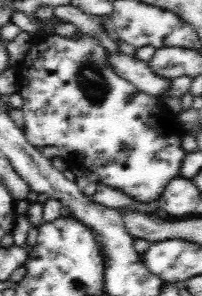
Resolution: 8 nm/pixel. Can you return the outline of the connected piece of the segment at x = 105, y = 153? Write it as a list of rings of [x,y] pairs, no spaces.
[[[80,33],[79,37],[66,38],[58,36],[56,34],[40,36],[31,41],[28,46],[28,52],[24,55],[21,61],[16,64],[16,69],[20,77],[20,88],[17,90],[17,94],[22,97],[24,105],[21,111],[24,113],[24,124],[26,125],[26,131],[23,132],[30,145],[40,150],[46,146],[56,146],[61,150],[61,157],[76,159],[79,164],[89,168],[99,178],[100,182],[108,184],[108,186],[114,186],[114,188],[122,188],[126,194],[130,194],[134,200],[140,200],[140,202],[152,202],[157,201],[159,196],[164,192],[166,184],[173,178],[180,177],[180,166],[182,165],[185,151],[182,149],[182,137],[185,134],[184,129],[178,122],[178,114],[170,111],[169,108],[162,103],[160,98],[152,95],[145,94],[138,90],[138,88],[132,85],[128,80],[121,78],[113,71],[113,68],[106,64],[104,46],[98,44],[98,40],[86,33]]]

